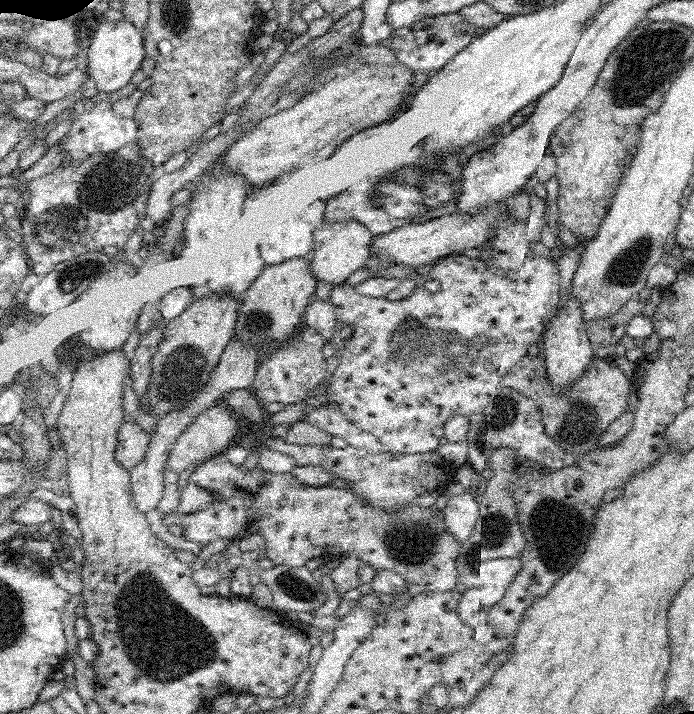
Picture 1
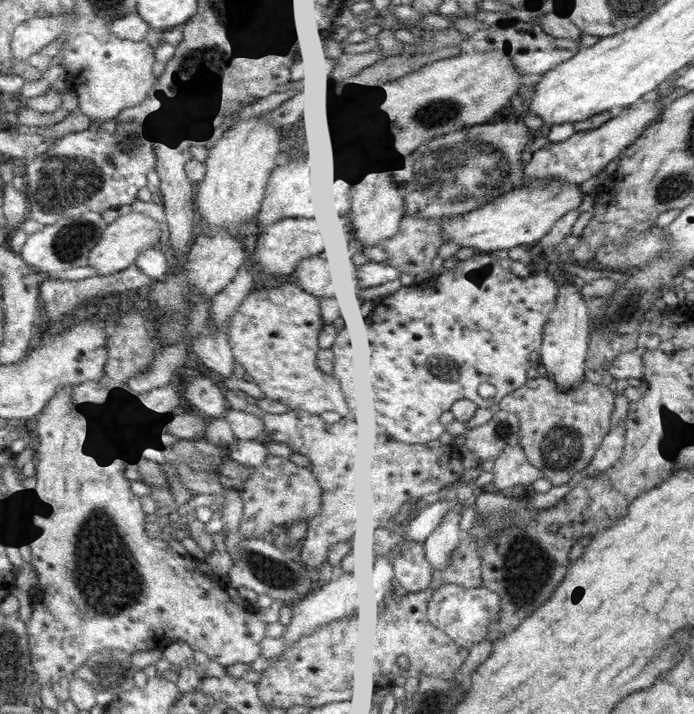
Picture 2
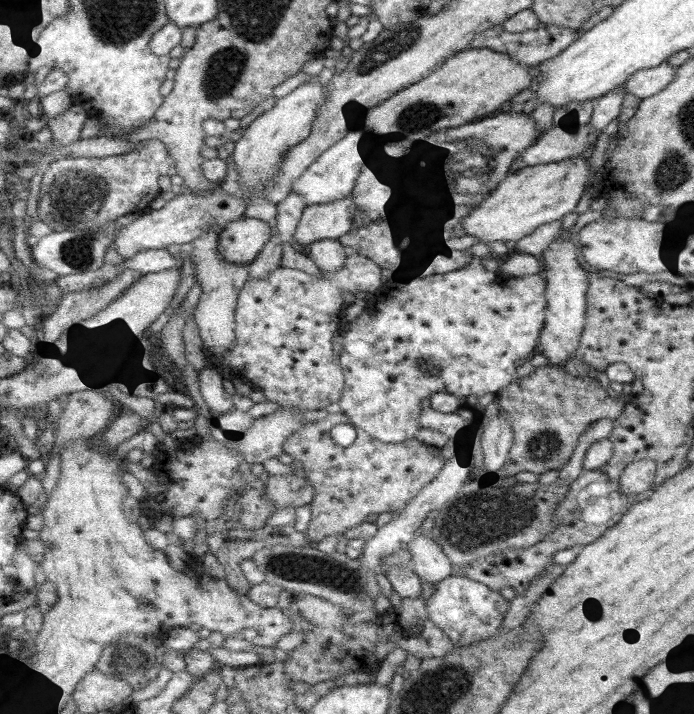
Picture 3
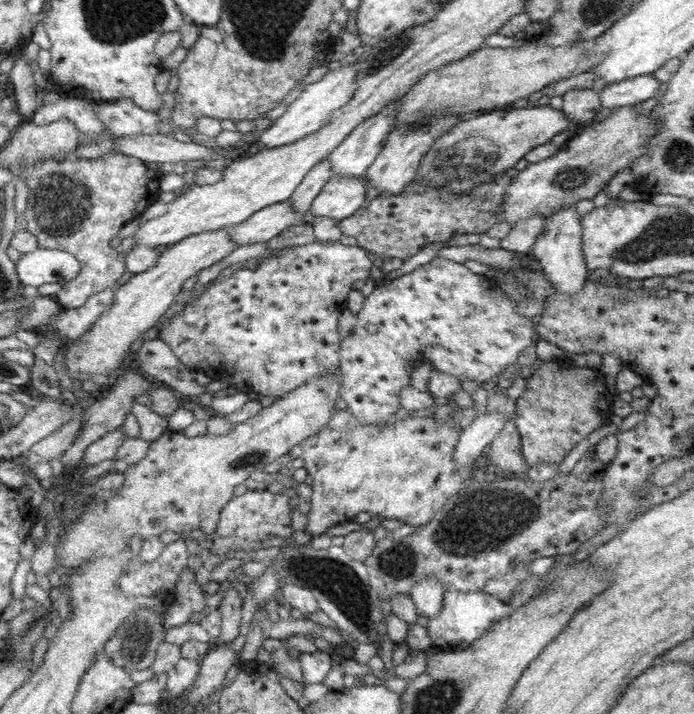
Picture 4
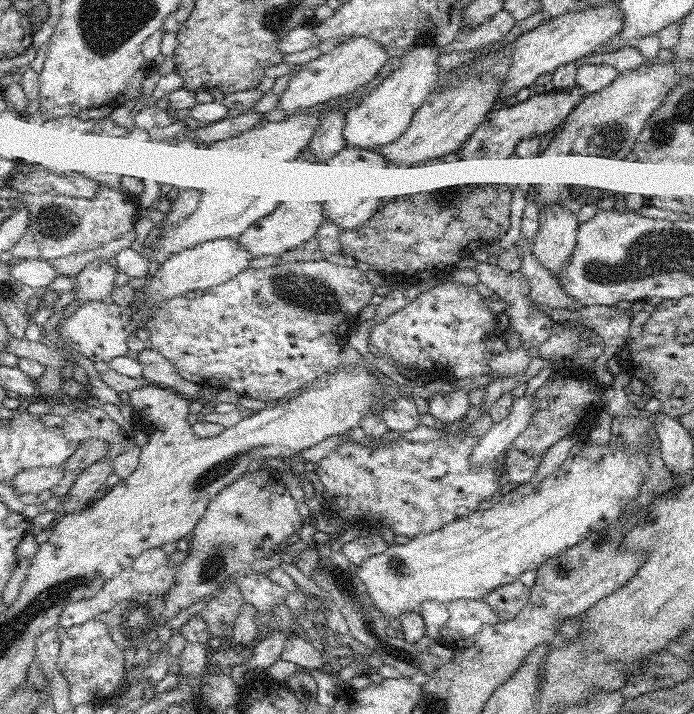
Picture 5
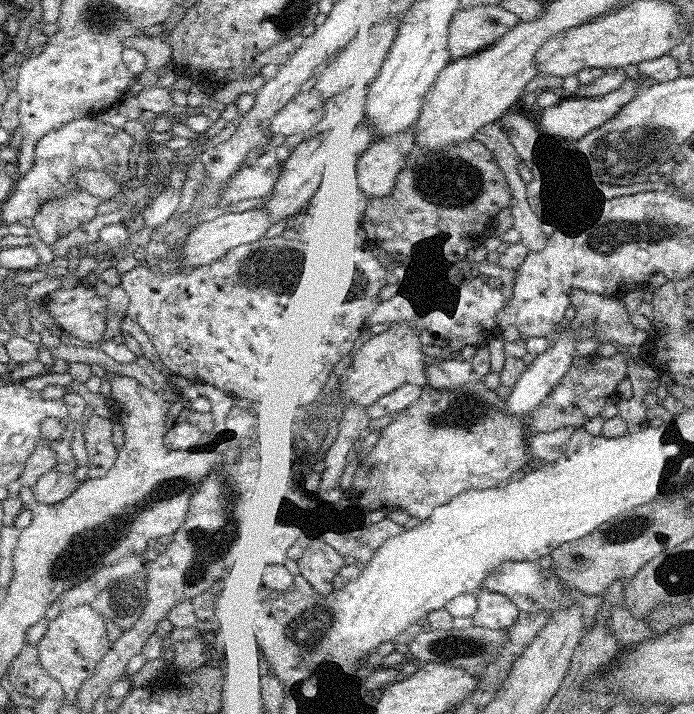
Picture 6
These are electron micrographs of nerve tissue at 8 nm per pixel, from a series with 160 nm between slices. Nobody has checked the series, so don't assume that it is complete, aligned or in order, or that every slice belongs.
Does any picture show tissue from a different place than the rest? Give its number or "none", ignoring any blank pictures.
none

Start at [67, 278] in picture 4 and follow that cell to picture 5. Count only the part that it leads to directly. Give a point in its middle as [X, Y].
[35, 273]

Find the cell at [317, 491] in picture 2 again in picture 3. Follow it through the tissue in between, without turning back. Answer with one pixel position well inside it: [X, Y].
[286, 492]

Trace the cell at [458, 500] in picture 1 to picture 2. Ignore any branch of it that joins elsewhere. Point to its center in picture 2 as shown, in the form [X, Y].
[439, 548]

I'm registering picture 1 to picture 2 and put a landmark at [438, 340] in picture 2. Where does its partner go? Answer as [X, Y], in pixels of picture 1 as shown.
[426, 350]

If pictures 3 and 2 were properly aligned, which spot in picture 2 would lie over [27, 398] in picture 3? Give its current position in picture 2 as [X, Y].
[12, 397]

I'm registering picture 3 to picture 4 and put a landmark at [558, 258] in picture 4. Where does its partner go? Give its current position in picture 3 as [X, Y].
[558, 261]

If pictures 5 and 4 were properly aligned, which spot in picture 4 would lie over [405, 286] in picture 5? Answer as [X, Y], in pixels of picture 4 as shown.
[395, 263]

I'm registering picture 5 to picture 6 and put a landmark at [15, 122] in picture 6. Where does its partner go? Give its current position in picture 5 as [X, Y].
[27, 117]

